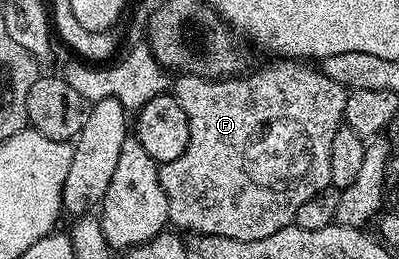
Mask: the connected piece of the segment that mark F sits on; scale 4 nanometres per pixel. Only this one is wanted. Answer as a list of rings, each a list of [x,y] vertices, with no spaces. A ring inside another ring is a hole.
[[[287,57],[283,63],[271,63],[260,71],[248,70],[234,77],[225,79],[202,79],[200,75],[180,74],[179,79],[174,80],[173,94],[175,100],[185,109],[185,117],[189,117],[189,145],[185,145],[185,153],[177,157],[177,161],[169,161],[162,164],[159,169],[161,189],[165,189],[165,197],[169,205],[168,220],[176,228],[184,232],[195,231],[199,235],[216,235],[217,237],[233,237],[233,241],[261,241],[261,237],[270,237],[277,233],[277,229],[285,229],[294,224],[297,217],[297,209],[313,197],[313,193],[321,193],[331,186],[329,177],[329,148],[333,145],[333,137],[337,137],[340,127],[344,126],[343,114],[345,113],[345,101],[349,94],[348,88],[337,85],[318,66],[307,61],[296,61]]]

